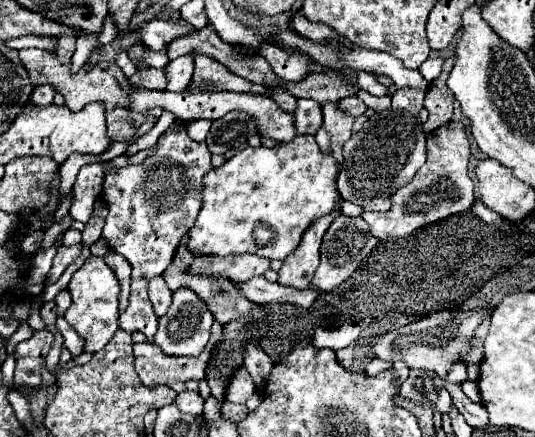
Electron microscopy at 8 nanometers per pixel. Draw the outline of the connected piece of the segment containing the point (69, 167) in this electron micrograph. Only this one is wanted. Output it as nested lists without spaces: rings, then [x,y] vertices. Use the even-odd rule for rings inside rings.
[[[74,153],[70,155],[61,165],[59,173],[61,176],[60,197],[58,206],[63,197],[71,190],[76,177],[82,166],[94,163],[94,156],[88,154]]]

